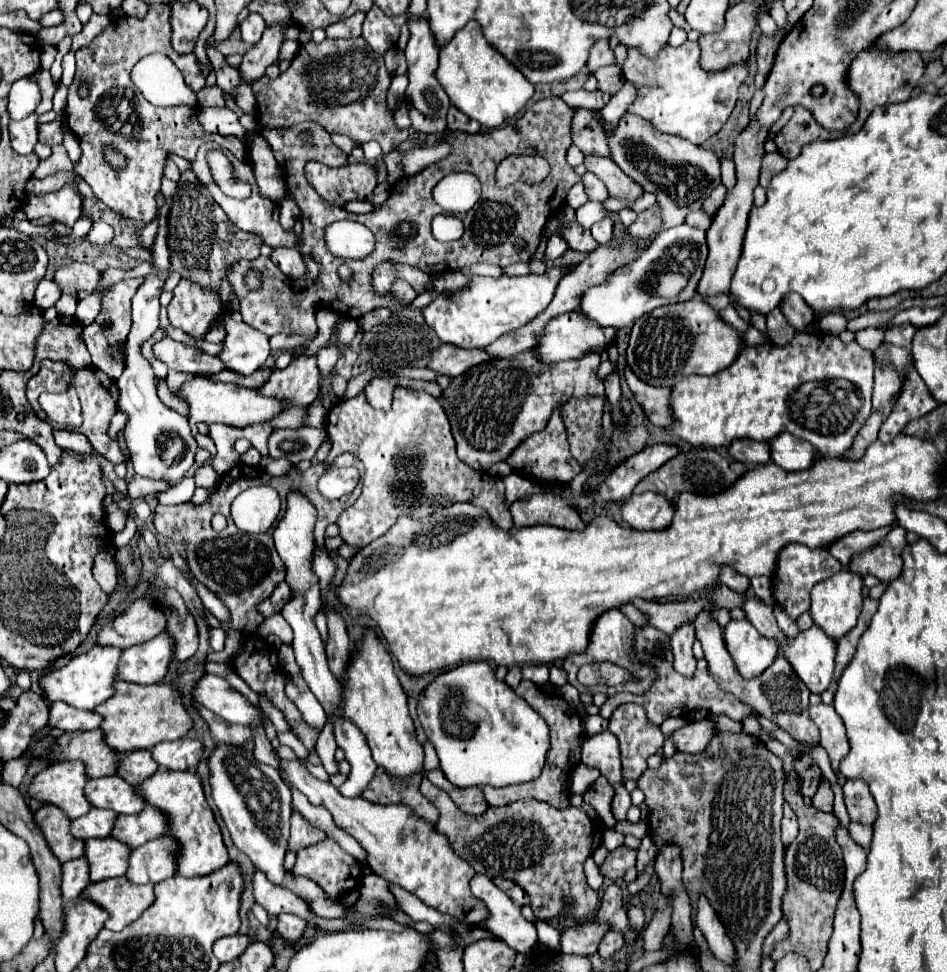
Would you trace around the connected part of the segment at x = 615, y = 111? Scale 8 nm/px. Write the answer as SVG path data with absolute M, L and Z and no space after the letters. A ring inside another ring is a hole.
M627 83L619 93L615 93L613 97L611 97L611 101L601 109L601 115L603 115L603 119L607 119L607 125L603 125L603 127L615 127L617 125L617 121L619 121L619 117L627 111L627 107L631 105L631 101L635 99L633 93L635 89Z

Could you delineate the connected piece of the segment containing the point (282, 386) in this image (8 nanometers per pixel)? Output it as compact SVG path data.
M295 357L287 369L275 369L273 375L259 387L261 395L281 399L283 407L311 405L319 393L315 357Z

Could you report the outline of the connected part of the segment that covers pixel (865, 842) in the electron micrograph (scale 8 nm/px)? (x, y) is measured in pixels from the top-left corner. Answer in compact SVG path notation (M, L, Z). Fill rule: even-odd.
M851 821L851 823L849 823L849 833L851 833L851 837L853 837L863 849L869 849L871 839L873 839L873 829L871 829L869 825Z

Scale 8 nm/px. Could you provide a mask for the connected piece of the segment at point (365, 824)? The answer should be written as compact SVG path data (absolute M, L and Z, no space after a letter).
M279 759L279 765L281 777L291 787L301 791L313 805L327 807L333 815L333 821L359 841L359 845L365 849L369 867L385 881L403 887L405 891L417 895L425 905L455 917L463 925L473 927L487 915L483 905L469 891L469 881L475 875L473 867L453 853L449 839L439 835L435 825L415 817L405 805L375 805L361 797L343 797L331 783L313 777L299 759Z

